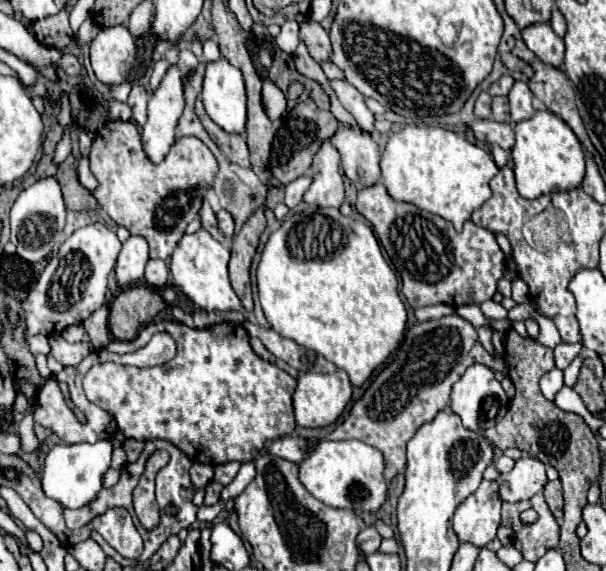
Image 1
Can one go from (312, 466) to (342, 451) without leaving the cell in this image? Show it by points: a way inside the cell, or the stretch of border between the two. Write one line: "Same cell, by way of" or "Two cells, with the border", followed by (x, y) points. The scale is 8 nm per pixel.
Same cell, by way of (340, 448)

